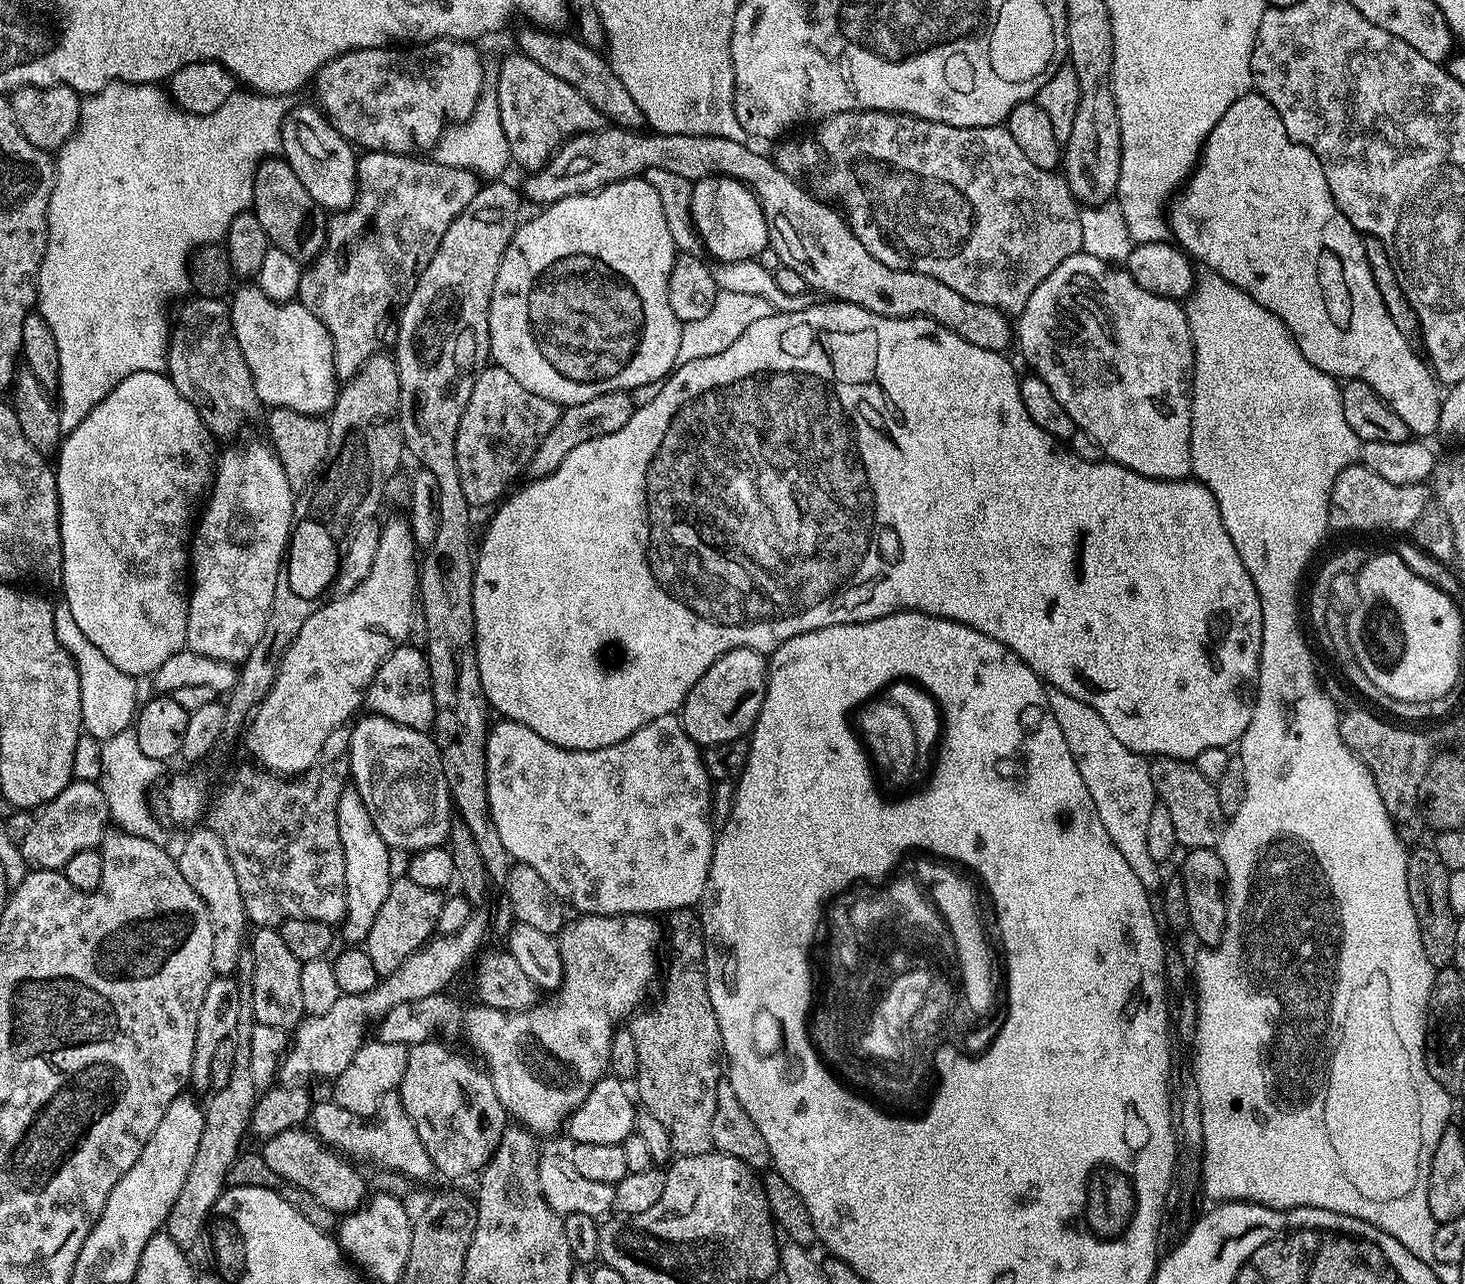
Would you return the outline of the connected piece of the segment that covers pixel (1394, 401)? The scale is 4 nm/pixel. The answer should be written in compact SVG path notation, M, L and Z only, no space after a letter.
M1253 90L1247 96L1238 98L1238 102L1234 102L1234 106L1230 106L1230 110L1226 110L1226 114L1222 114L1218 126L1214 126L1214 130L1210 130L1204 143L1204 149L1200 152L1199 161L1192 170L1192 175L1188 177L1183 187L1171 197L1170 203L1167 205L1166 223L1170 229L1171 239L1183 251L1187 252L1193 261L1201 260L1207 271L1217 272L1222 278L1226 278L1226 282L1230 282L1234 286L1238 286L1238 290L1250 294L1250 298L1254 298L1254 302L1258 302L1258 306L1266 306L1266 310L1270 310L1270 314L1278 317L1290 330L1294 342L1298 342L1298 350L1302 350L1302 354L1306 354L1306 362L1318 366L1318 370L1335 376L1341 381L1361 380L1374 386L1377 394L1392 405L1394 414L1398 414L1398 418L1402 418L1402 422L1406 422L1409 433L1413 437L1428 438L1424 436L1433 435L1436 432L1442 399L1441 385L1432 372L1427 359L1419 351L1416 353L1412 349L1413 341L1404 336L1402 330L1398 330L1398 326L1394 326L1390 313L1386 310L1386 302L1382 302L1382 294L1378 294L1378 286L1374 286L1374 274L1370 274L1370 262L1366 262L1364 236L1356 231L1355 226L1347 220L1346 214L1342 214L1334 196L1330 194L1330 182L1326 182L1322 162L1318 162L1318 158L1310 151L1307 144L1298 144L1290 138L1286 126L1282 126L1282 118L1278 114L1278 110L1274 110L1274 106L1270 106L1270 102L1266 102L1266 98L1259 92Z

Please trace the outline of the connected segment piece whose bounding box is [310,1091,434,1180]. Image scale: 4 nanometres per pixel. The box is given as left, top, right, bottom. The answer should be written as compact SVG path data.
M399 1091L382 1097L376 1112L367 1119L350 1114L350 1110L342 1110L342 1106L335 1104L332 1099L324 1098L321 1104L320 1101L313 1103L310 1128L325 1144L353 1161L369 1160L372 1164L389 1168L389 1173L404 1178L410 1176L414 1180L424 1180L428 1175L433 1175L430 1154L426 1154L426 1146L422 1146L422 1138L418 1138L418 1130L414 1130L414 1122L410 1122L410 1114L406 1114L402 1106Z

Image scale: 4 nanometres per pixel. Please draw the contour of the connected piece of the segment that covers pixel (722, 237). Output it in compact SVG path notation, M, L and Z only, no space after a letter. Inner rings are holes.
M707 176L693 183L693 200L689 209L692 211L693 225L700 236L703 251L712 255L716 262L730 264L743 260L755 260L762 250L768 247L768 231L766 230L766 218L762 214L762 206L756 201L751 187L729 176Z

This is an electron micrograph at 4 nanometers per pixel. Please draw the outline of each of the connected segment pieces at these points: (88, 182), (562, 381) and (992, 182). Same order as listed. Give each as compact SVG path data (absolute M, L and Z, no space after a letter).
M107 84L101 92L93 92L81 103L80 121L76 133L58 149L55 157L56 181L48 203L48 241L44 257L40 263L40 271L36 278L38 289L38 311L46 318L50 330L54 330L54 338L58 342L58 407L60 409L60 431L67 434L73 432L122 382L122 378L130 378L135 372L164 372L168 367L168 345L170 343L170 320L168 324L168 303L179 296L187 297L190 292L190 265L192 256L198 248L207 244L220 244L230 230L230 222L238 218L238 214L249 211L254 194L254 178L256 168L261 160L272 158L280 152L280 131L282 122L288 115L289 101L283 96L264 96L261 92L237 90L233 92L214 114L198 116L183 112L172 103L169 93L156 84Z
M633 178L611 184L585 196L562 198L537 212L540 213L533 220L525 219L517 227L516 233L510 238L510 246L506 246L506 254L502 254L502 266L498 266L498 278L494 278L488 315L491 359L502 370L506 370L506 374L510 374L522 386L526 386L530 394L538 394L538 398L546 398L561 406L590 402L590 398L598 398L598 394L628 392L638 386L663 381L677 367L678 342L682 325L674 310L670 310L668 301L670 270L674 266L678 251L670 236L669 227L666 226L657 191L643 178Z
M849 110L847 112L840 112L836 116L827 117L820 126L818 147L826 164L828 160L828 177L825 178L824 184L828 187L829 194L837 200L835 203L842 209L843 215L852 228L852 233L858 238L858 242L862 242L862 246L866 246L866 250L870 250L870 254L874 254L874 258L878 258L878 262L882 262L882 266L890 266L894 270L910 270L918 274L930 274L930 278L938 278L938 282L946 282L946 286L950 286L950 290L958 290L958 294L962 294L962 298L966 298L970 302L978 302L982 306L996 308L998 311L1004 313L1005 316L1016 318L1019 317L1021 310L1026 306L1026 302L1030 302L1030 294L1034 294L1034 290L1038 290L1038 286L1042 286L1042 282L1046 278L1050 278L1050 274L1054 274L1054 270L1058 270L1058 266L1062 266L1062 262L1066 262L1066 258L1070 258L1074 253L1082 249L1083 234L1082 222L1080 221L1082 208L1076 197L1073 196L1072 191L1069 190L1068 181L1064 179L1063 175L1056 172L1047 172L1046 170L1042 170L1042 166L1034 166L1034 162L1029 162L1026 154L1022 154L1022 150L1014 142L1014 138L1010 138L1007 127L995 124L994 126L986 126L985 128L959 128L958 126L950 126L943 122L923 120L917 116L903 116L901 112L862 112L859 110Z

